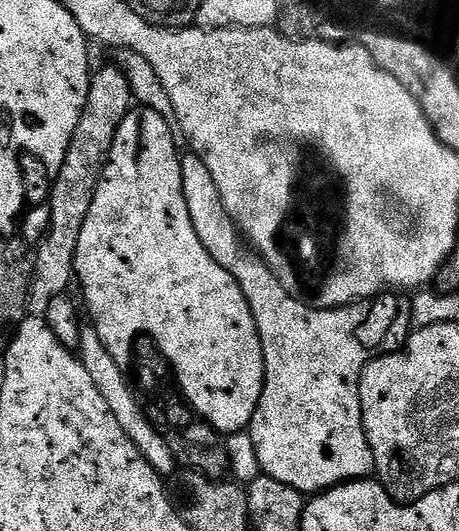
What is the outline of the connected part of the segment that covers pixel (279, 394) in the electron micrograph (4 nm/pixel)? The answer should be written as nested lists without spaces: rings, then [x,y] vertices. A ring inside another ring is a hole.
[[[193,154],[183,155],[181,161],[184,202],[188,202],[192,226],[196,226],[196,238],[200,238],[200,242],[204,242],[204,250],[208,250],[208,254],[212,254],[212,258],[216,258],[216,262],[220,262],[220,266],[236,278],[240,290],[244,290],[244,298],[250,303],[252,318],[260,334],[266,377],[248,431],[252,446],[256,446],[256,458],[260,458],[263,473],[303,494],[325,492],[327,488],[335,488],[347,480],[369,477],[374,472],[374,455],[362,421],[358,389],[360,378],[371,360],[387,352],[399,351],[410,339],[410,300],[397,300],[394,294],[379,294],[347,304],[344,308],[318,312],[305,312],[302,304],[288,302],[272,272],[254,260],[255,257],[250,256],[242,244],[238,244],[238,236],[234,236],[234,228],[230,228],[230,220],[226,220],[228,210],[224,210],[222,195],[220,190],[216,190],[216,182],[212,182],[208,166],[204,166],[204,162]]]

